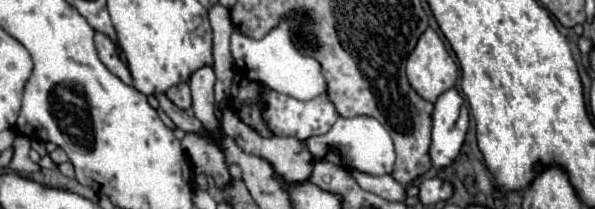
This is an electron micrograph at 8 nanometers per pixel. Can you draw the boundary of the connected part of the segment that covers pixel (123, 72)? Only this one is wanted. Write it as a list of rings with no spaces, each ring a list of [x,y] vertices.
[[[96,32],[94,36],[94,44],[96,44],[96,50],[98,50],[98,56],[100,60],[104,62],[104,66],[116,74],[124,84],[132,84],[132,76],[128,72],[128,66],[120,60],[120,54],[118,54],[118,46],[102,32]]]

